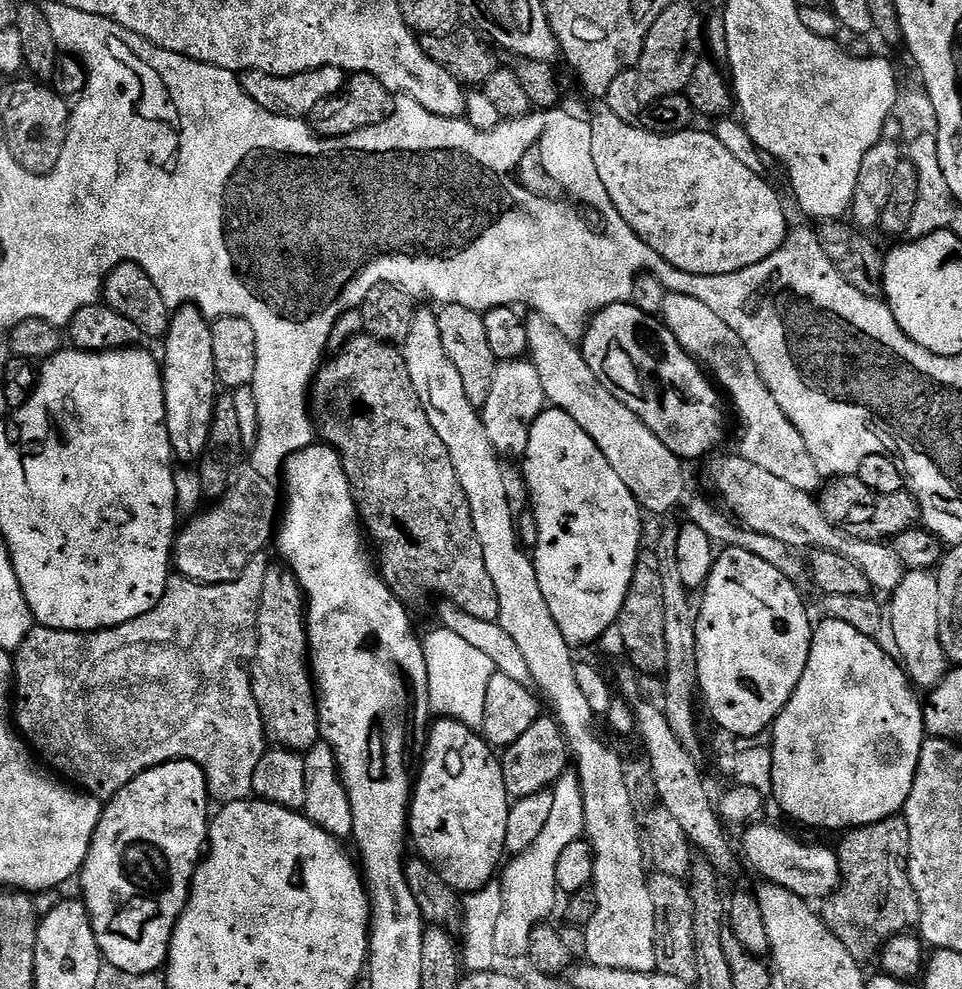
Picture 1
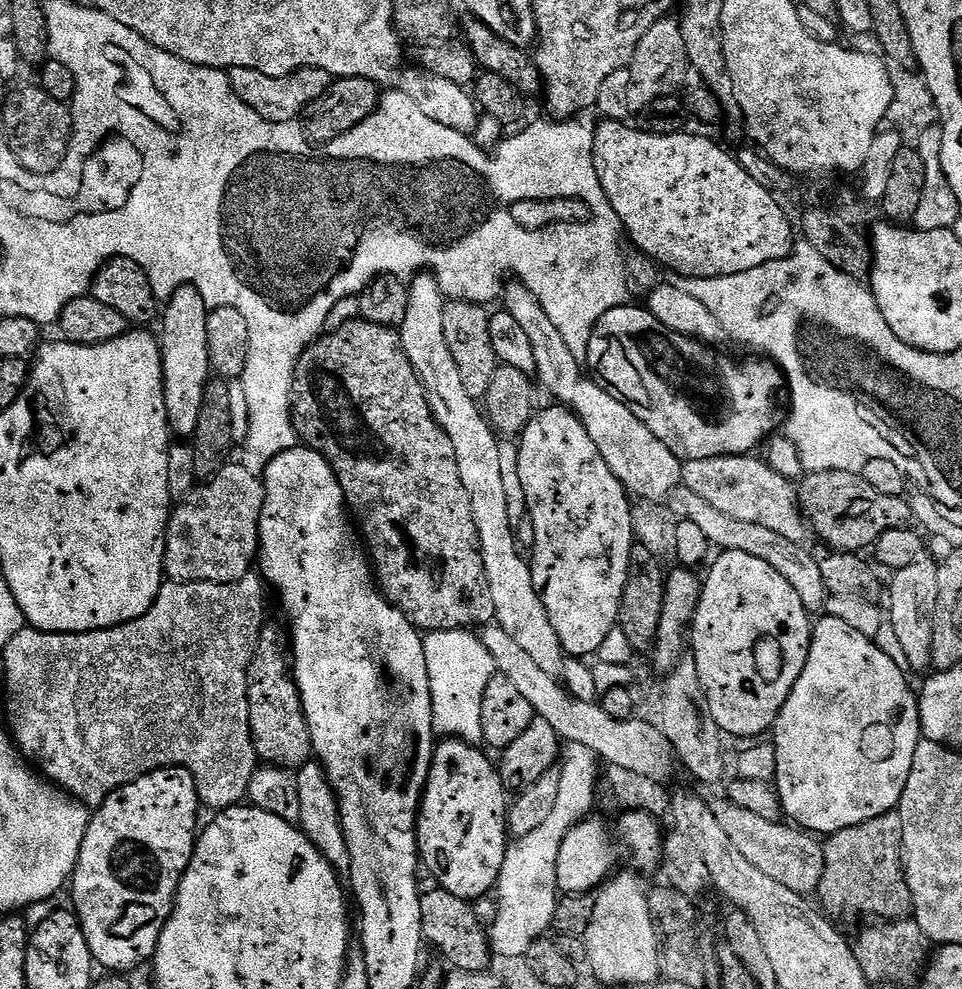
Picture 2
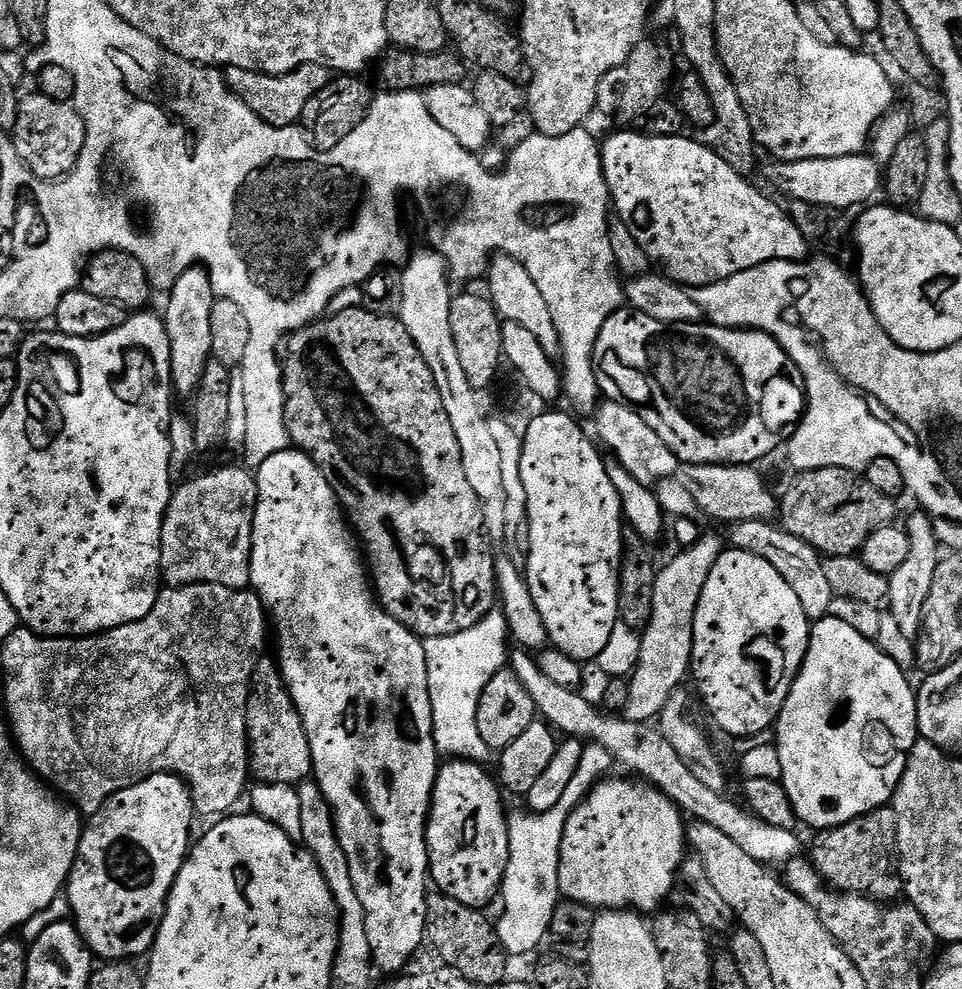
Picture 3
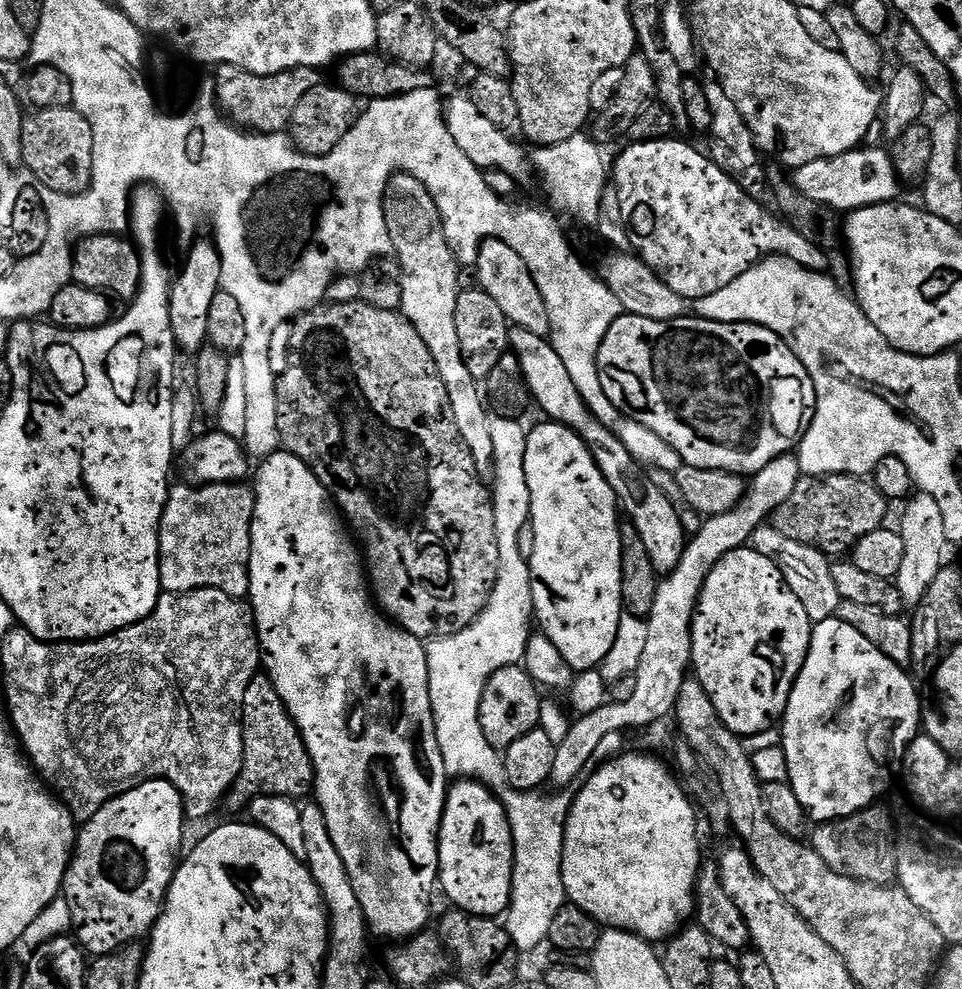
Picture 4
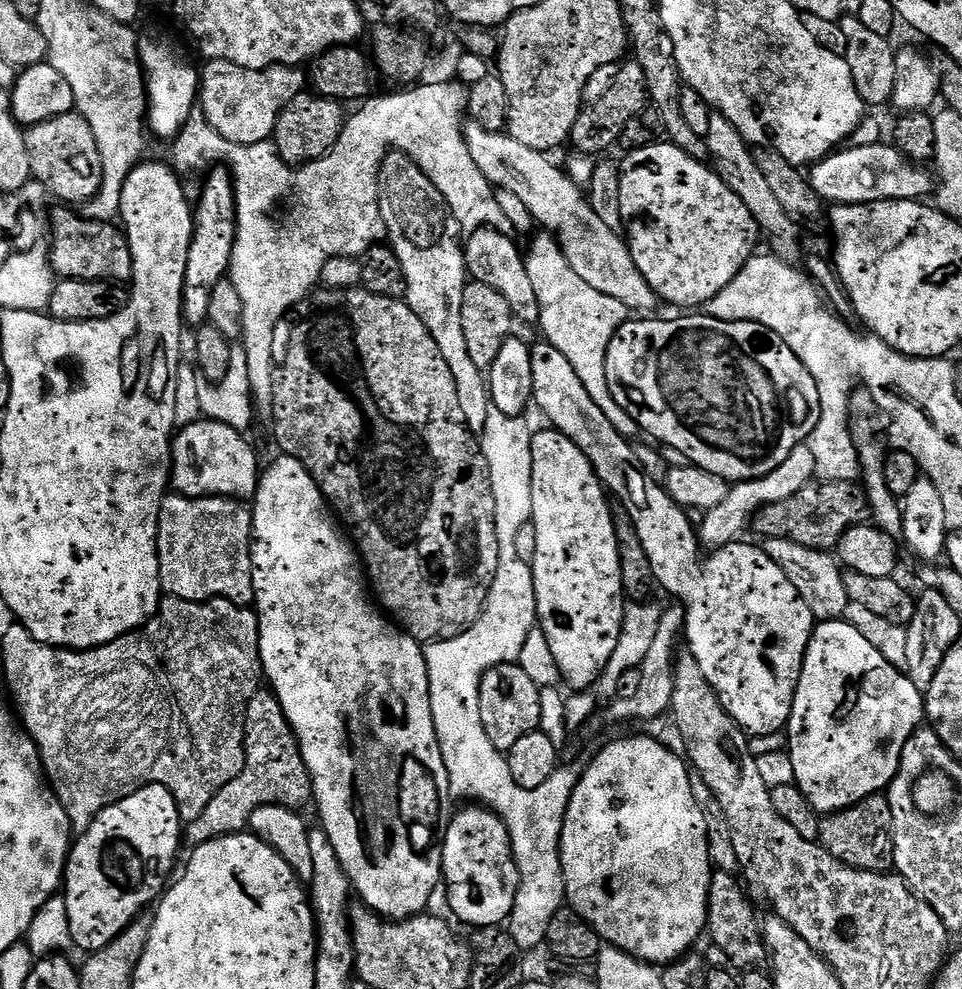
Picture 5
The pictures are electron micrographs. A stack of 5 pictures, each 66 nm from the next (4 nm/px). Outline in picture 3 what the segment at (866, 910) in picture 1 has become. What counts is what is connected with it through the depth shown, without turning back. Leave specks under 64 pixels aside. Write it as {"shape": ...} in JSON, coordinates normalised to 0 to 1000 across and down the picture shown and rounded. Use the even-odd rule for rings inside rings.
{"shape":[[[927,816],[914,817],[870,837],[849,840],[847,845],[842,869],[858,894],[874,904],[900,906],[903,910],[931,912],[937,909],[940,891],[936,888],[931,860],[933,827]]]}

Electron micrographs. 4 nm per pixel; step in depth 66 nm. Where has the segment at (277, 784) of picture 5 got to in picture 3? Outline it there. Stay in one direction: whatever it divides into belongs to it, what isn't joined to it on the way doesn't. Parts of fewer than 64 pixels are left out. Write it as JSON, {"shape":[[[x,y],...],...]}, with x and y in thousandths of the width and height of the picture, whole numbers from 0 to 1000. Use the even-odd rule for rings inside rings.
{"shape":[[[272,665],[266,670],[262,683],[262,693],[258,696],[258,758],[260,761],[260,781],[272,793],[301,793],[311,795],[325,784],[322,750],[312,725],[306,714],[304,704],[286,666]]]}

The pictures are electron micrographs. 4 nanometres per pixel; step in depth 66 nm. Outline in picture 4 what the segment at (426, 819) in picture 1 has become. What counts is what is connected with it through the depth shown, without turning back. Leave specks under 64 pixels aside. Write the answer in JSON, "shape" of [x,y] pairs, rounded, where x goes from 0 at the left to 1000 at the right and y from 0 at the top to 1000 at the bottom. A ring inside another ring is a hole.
{"shape":[[[478,787],[467,796],[466,812],[462,815],[457,832],[457,884],[456,897],[466,905],[467,915],[491,926],[519,927],[529,921],[532,912],[532,836],[528,830],[528,820],[511,798],[498,789]]]}

